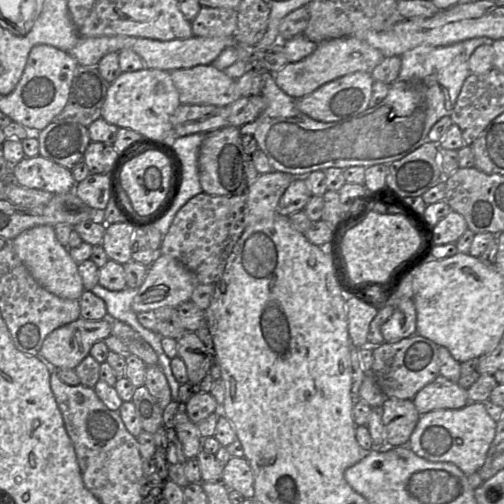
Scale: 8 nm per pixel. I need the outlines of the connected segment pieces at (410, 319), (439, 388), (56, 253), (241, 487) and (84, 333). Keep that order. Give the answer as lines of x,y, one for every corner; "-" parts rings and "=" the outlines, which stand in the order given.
413,299
394,305
393,315
382,326
384,342
394,343
416,334
416,308
=
442,375
420,389
412,401
420,415
437,409
460,409
470,403
467,389
=
39,225
27,229
11,240
14,251
33,278
47,291
64,299
79,300
84,289
77,265
69,249
57,240
54,227
=
231,457
223,468
222,482
228,490
235,490
245,499
254,497
254,475
248,461
=
112,317
101,320
86,320
78,318
53,330
43,341
39,356
52,368
75,369
89,354
91,347
98,341
103,341
111,335

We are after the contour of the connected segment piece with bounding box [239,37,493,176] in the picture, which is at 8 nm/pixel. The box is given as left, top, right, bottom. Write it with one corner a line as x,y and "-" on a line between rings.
479,37
442,47
420,45
405,52
400,56
399,75
390,85
389,92
382,102
337,122
317,121
302,113
297,107
297,100
277,86
274,73
260,70
263,78
261,95
266,100
266,108
254,121
240,126
240,134
253,136
258,148
266,154
275,171
291,175
307,176
314,171
328,168
346,169
352,166
367,168
376,164
388,165
429,142
428,134
433,125
442,117
451,116
463,83
471,74
470,56
479,46
492,45
492,42
490,38

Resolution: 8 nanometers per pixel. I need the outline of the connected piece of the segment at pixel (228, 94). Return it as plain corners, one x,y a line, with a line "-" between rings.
211,64
170,71
181,104
226,106
241,97
235,80

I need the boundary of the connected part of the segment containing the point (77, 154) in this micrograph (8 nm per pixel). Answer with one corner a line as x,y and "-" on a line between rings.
73,118
53,119
37,139
39,155
72,170
83,161
84,152
91,142
87,127

